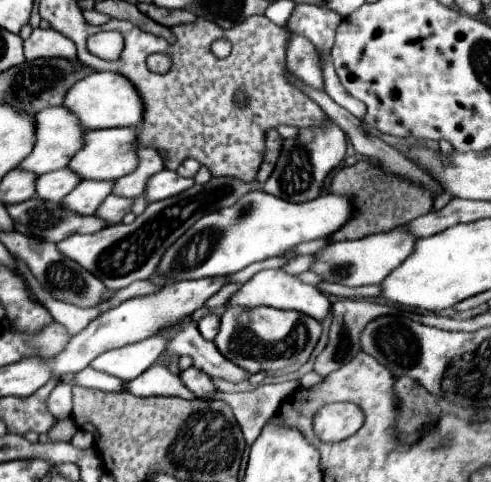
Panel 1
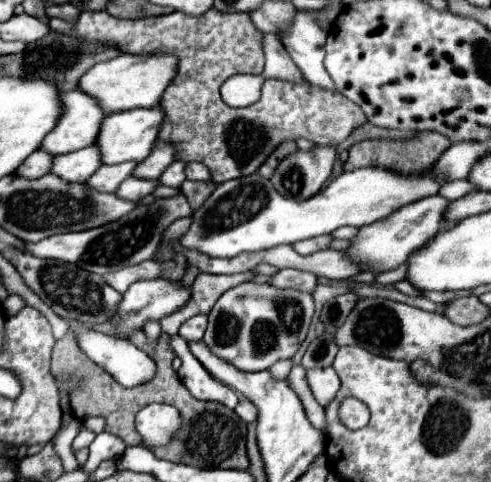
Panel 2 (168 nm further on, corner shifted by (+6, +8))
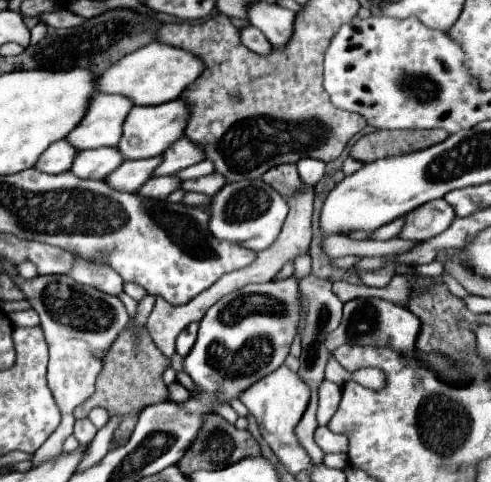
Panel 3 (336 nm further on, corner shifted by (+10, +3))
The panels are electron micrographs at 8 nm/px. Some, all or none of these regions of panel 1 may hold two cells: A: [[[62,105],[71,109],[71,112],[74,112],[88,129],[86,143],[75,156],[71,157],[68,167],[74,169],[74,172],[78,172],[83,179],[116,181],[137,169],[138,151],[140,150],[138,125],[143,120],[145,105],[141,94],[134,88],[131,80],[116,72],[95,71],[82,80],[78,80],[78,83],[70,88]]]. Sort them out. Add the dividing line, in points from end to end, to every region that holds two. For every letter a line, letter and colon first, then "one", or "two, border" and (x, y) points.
A: two, border (137, 127), (134, 125), (123, 125), (90, 129), (88, 131)

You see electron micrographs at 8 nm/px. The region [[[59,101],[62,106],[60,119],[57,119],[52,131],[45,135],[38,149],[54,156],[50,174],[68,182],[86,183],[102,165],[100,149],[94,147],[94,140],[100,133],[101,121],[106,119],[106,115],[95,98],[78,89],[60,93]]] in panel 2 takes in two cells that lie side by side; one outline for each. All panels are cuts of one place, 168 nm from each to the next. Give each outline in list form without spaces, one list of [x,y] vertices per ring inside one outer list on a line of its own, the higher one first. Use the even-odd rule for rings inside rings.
[[[74,89],[69,92],[60,93],[59,101],[62,106],[60,119],[57,119],[52,131],[45,135],[38,149],[49,153],[50,156],[57,156],[94,145],[94,140],[97,139],[97,135],[100,133],[101,121],[106,119],[106,115],[101,111],[97,100],[78,89]]]
[[[92,145],[69,154],[54,156],[50,174],[68,182],[86,183],[101,165],[100,149]]]

